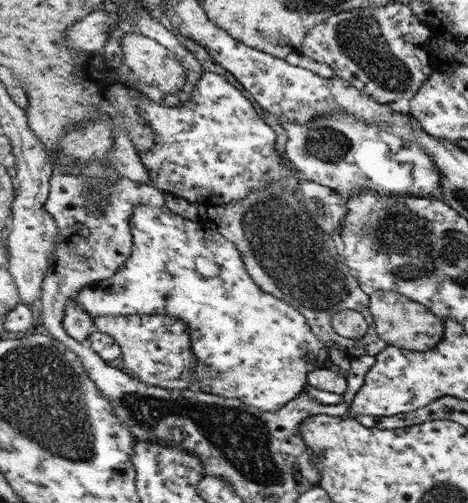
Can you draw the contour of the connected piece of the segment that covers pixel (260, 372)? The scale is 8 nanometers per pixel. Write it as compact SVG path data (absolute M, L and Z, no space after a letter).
M142 204L136 208L134 213L134 221L132 221L132 230L134 234L134 247L132 257L124 264L124 268L110 279L90 282L85 285L73 297L73 301L77 301L86 311L94 316L106 314L107 316L118 317L121 315L146 315L146 314L162 314L172 317L182 318L192 327L193 352L198 356L198 360L202 362L195 369L195 377L197 381L203 383L203 391L212 395L220 395L222 397L232 397L240 400L244 405L251 405L260 412L279 411L284 408L290 400L300 395L303 388L307 385L309 373L322 369L322 363L328 359L328 351L326 345L312 330L308 319L289 302L282 301L281 298L274 297L274 294L266 293L262 290L257 282L253 280L252 274L245 268L244 255L241 253L240 247L234 245L234 242L228 241L221 233L218 233L207 222L198 223L190 221L189 218L183 217L181 214L175 214L175 211L167 205L155 206L152 204Z

